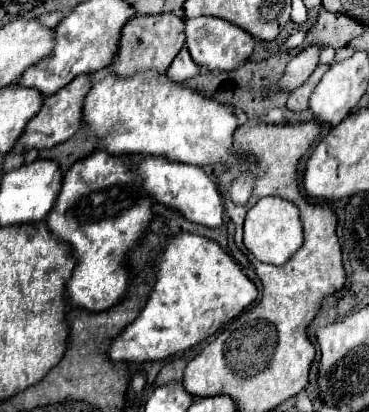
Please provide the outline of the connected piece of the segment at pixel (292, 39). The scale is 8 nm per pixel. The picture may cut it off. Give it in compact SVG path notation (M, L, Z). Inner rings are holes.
M296 31L296 33L292 33L288 39L286 39L286 43L280 47L280 51L282 53L286 53L286 51L290 51L290 49L296 49L296 47L300 47L302 43L304 43L304 39L306 39L306 31Z

